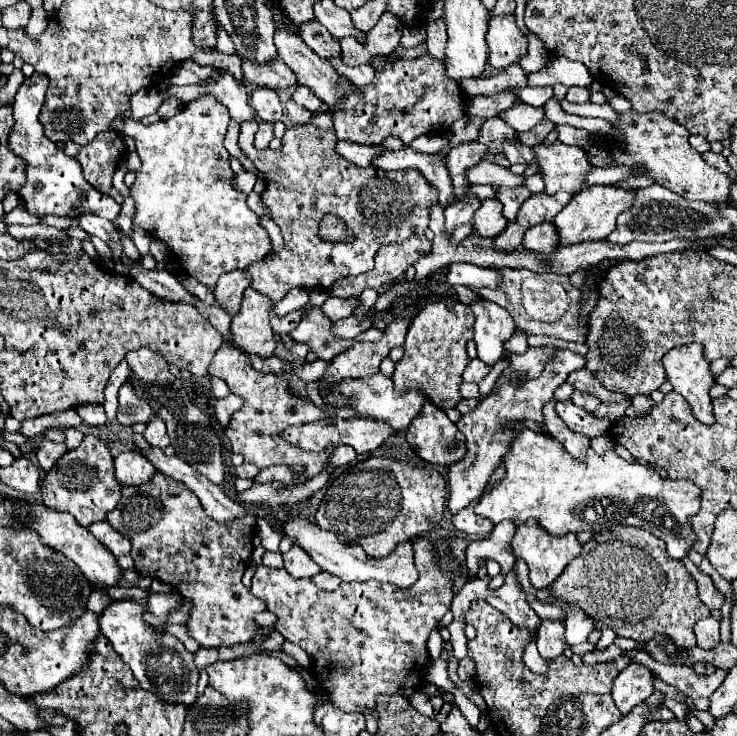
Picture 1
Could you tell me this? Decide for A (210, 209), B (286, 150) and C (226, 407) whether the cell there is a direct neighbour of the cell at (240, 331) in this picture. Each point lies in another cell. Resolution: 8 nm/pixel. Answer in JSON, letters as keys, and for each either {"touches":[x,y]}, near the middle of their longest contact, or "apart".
{"A":"apart","B":{"touches":[262,293]},"C":"apart"}

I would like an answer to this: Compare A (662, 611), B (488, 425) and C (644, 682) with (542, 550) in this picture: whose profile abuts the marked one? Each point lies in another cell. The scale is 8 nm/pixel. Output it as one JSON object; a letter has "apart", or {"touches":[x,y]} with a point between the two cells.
{"A":{"touches":[567,565]},"B":"apart","C":"apart"}

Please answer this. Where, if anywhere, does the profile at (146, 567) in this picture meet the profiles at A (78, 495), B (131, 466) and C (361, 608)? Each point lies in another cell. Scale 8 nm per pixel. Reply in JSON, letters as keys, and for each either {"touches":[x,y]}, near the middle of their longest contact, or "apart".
{"A":{"touches":[115,504]},"B":{"touches":[140,483]},"C":{"touches":[258,597]}}

